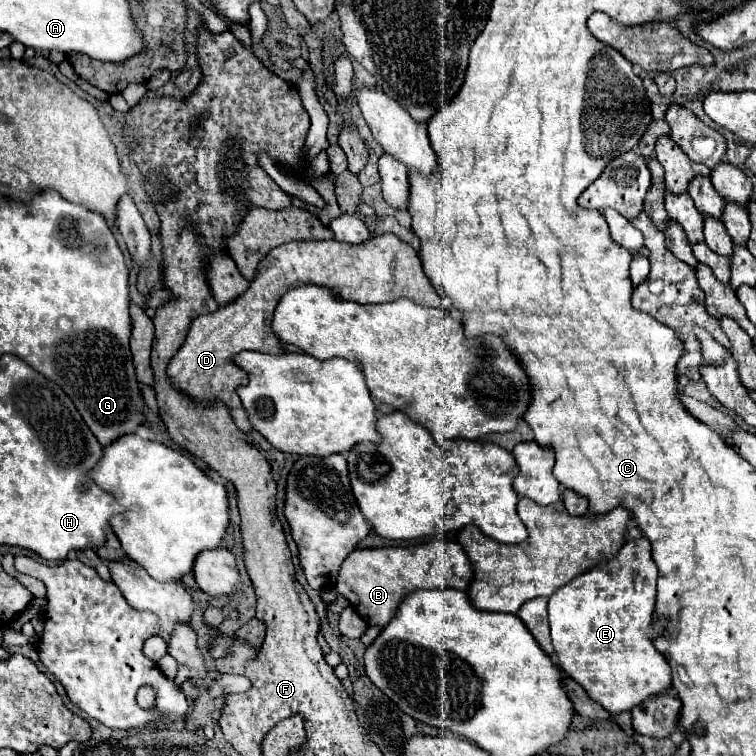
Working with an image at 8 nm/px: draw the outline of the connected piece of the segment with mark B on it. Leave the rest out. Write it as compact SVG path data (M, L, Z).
M430 540L408 548L370 548L354 550L338 572L336 594L344 596L368 626L384 628L396 614L400 602L422 588L468 590L472 582L472 564L456 540Z

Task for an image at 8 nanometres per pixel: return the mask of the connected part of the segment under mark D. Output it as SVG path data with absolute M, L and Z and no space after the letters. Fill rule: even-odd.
M382 234L364 244L344 244L338 240L322 242L288 242L262 258L256 278L248 290L236 300L220 306L212 314L192 320L188 336L172 362L168 364L168 376L184 394L192 394L198 402L208 398L220 398L226 406L242 406L236 396L236 386L248 384L248 374L232 362L232 358L244 350L282 354L284 344L272 330L272 312L282 294L290 288L314 284L334 290L340 298L358 304L380 304L396 298L412 298L424 306L442 308L442 298L434 292L432 282L422 270L422 262L416 250L398 240L394 234Z

